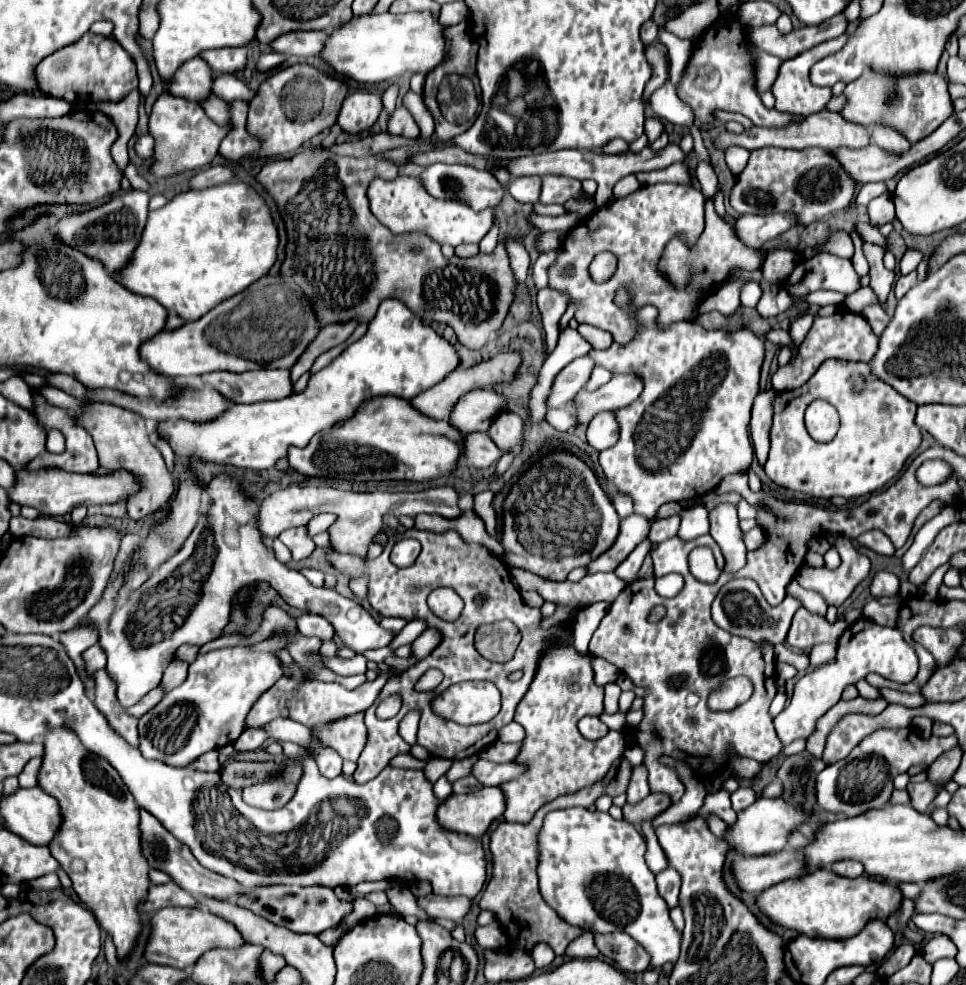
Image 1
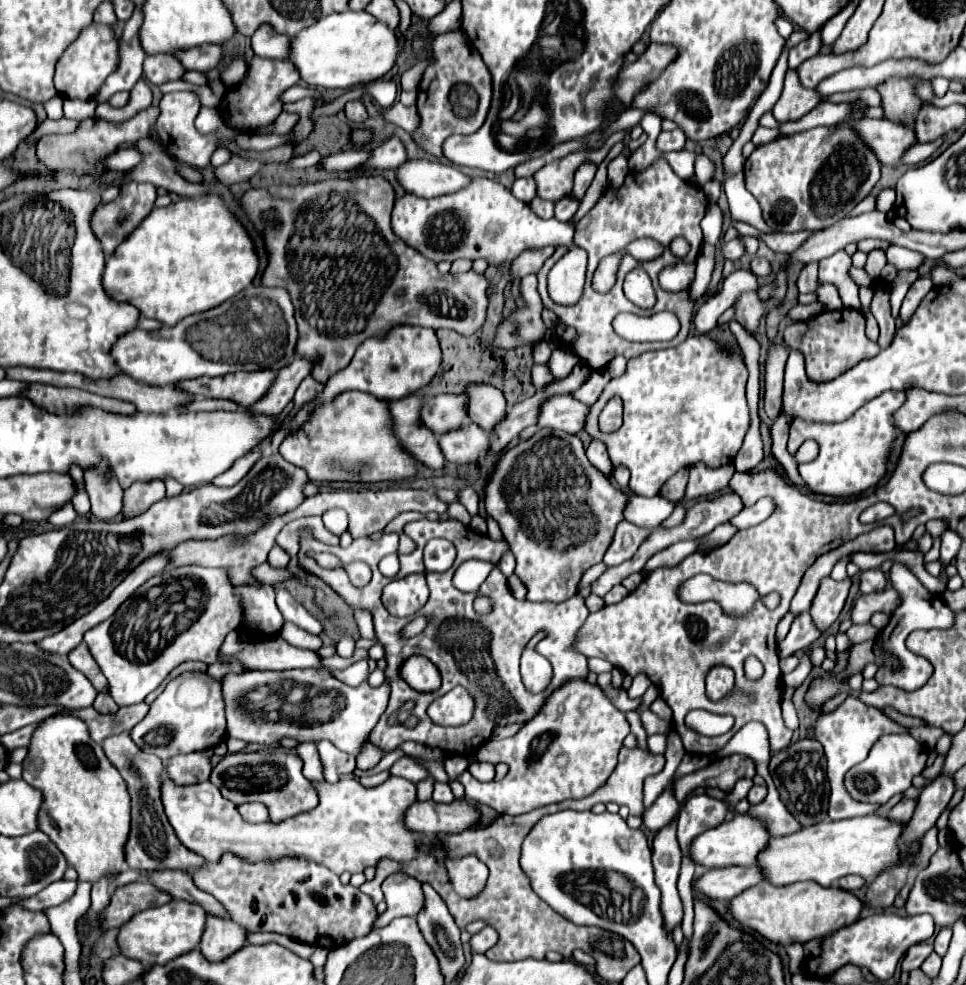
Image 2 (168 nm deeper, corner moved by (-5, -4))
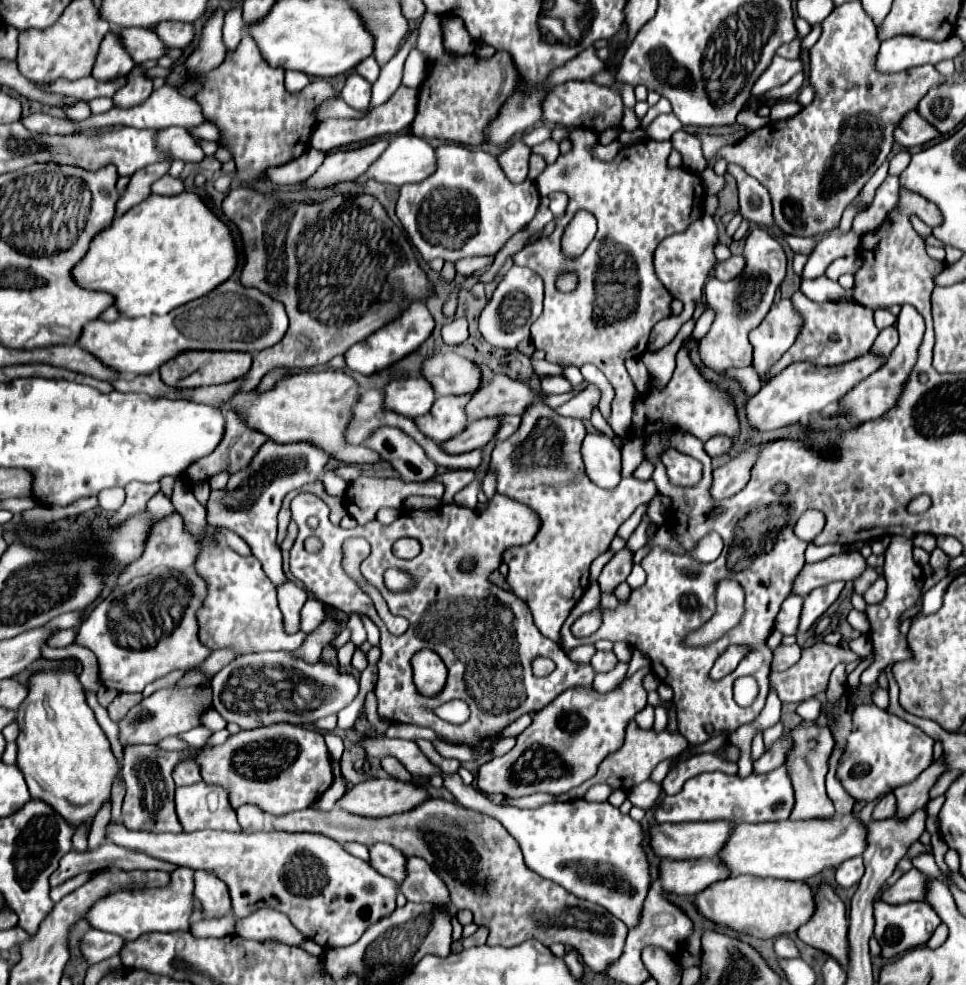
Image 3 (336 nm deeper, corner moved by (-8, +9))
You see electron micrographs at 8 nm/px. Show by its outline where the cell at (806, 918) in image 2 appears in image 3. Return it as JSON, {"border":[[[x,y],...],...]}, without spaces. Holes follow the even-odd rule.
{"border":[[[738,875],[714,883],[696,895],[694,903],[704,917],[760,939],[796,933],[798,927],[808,923],[808,919],[816,913],[816,893],[810,885],[800,881],[780,881],[772,877],[760,879],[752,875]]]}

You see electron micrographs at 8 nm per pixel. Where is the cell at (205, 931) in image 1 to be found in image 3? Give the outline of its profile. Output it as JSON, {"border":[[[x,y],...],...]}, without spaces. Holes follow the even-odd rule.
{"border":[[[178,867],[170,883],[166,887],[156,889],[130,889],[130,891],[116,891],[110,897],[100,899],[90,911],[88,921],[94,929],[116,933],[124,941],[136,941],[146,933],[172,933],[172,931],[190,931],[190,917],[194,913],[194,883],[192,883],[194,871],[188,871],[186,867]]]}

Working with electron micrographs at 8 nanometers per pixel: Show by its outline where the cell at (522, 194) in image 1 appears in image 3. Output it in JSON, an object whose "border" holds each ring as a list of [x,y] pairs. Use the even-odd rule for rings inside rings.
{"border":[[[514,141],[500,157],[500,167],[504,167],[504,173],[512,183],[522,183],[528,179],[528,163],[530,163],[530,147],[522,141]]]}

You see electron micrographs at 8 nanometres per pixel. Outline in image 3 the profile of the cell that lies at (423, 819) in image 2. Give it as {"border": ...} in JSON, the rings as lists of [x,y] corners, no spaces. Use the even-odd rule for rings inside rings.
{"border":[[[366,779],[350,793],[346,793],[338,807],[362,815],[362,817],[388,817],[404,811],[412,811],[420,803],[430,799],[426,787],[398,779]]]}

